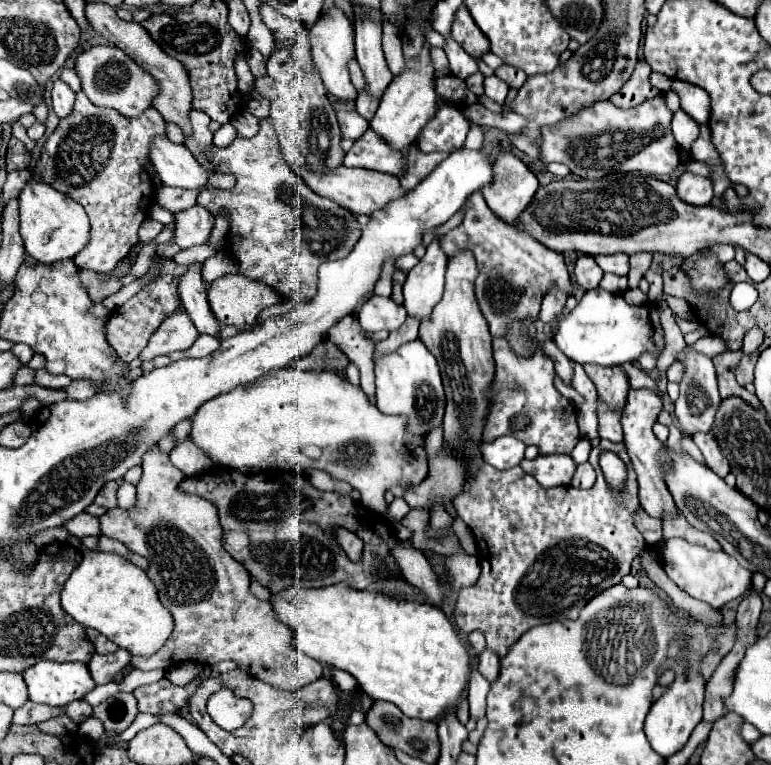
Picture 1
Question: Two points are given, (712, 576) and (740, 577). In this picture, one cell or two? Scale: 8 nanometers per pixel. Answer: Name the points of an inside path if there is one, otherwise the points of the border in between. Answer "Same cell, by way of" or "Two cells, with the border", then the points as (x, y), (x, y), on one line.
Same cell, by way of (724, 571)

